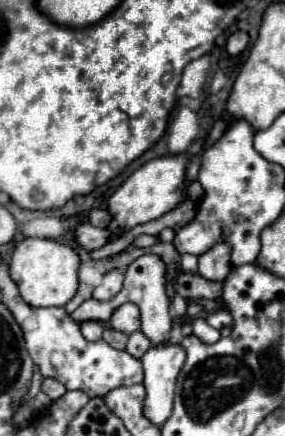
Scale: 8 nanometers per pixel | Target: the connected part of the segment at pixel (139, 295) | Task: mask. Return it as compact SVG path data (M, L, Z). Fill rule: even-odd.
M142 255L134 263L128 265L126 277L124 277L124 287L122 287L122 291L112 301L100 302L94 301L94 299L84 301L74 313L70 313L70 317L76 323L84 323L84 321L107 322L114 309L126 302L136 303L140 307L140 330L150 339L150 343L154 347L166 345L166 343L170 343L172 319L168 315L168 295L166 295L166 287L164 287L164 271L166 271L166 267L160 261L160 257L156 257L156 255ZM86 309L88 309L88 313L86 313Z

